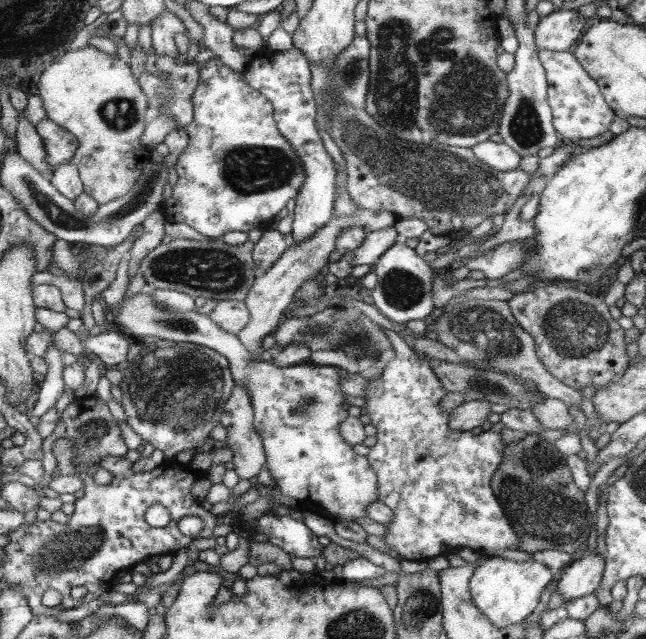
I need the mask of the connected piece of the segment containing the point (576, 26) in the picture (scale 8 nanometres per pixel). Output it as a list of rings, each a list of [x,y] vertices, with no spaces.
[[[558,9],[540,19],[539,26],[533,30],[535,43],[539,50],[551,52],[570,52],[574,42],[582,37],[588,18],[578,9]]]

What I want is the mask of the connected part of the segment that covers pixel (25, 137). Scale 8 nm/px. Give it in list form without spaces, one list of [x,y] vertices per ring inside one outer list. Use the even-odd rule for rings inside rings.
[[[24,109],[19,112],[15,138],[17,152],[22,158],[28,160],[28,164],[32,168],[36,168],[38,172],[46,175],[46,172],[50,172],[52,167],[48,165],[48,155],[47,150],[44,149],[43,138],[40,137],[40,133],[36,130],[36,127],[28,121],[28,117],[24,115]]]

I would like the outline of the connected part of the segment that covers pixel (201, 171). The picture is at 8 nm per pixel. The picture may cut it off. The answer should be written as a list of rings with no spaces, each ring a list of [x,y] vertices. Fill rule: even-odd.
[[[217,57],[211,58],[200,73],[200,80],[192,94],[194,120],[184,127],[188,133],[188,146],[176,162],[178,181],[172,188],[172,199],[161,210],[165,220],[185,222],[210,237],[220,238],[226,232],[248,232],[259,228],[258,224],[270,222],[286,202],[296,199],[307,180],[303,160],[296,154],[292,144],[276,126],[275,107],[272,102],[250,86],[243,73],[233,71]]]

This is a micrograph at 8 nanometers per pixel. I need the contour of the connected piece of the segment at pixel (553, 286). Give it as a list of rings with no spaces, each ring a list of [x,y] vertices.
[[[548,282],[532,292],[515,294],[508,306],[520,327],[534,337],[540,361],[566,386],[580,392],[591,385],[601,390],[627,372],[630,356],[626,352],[625,329],[610,316],[600,296],[570,288],[562,282]]]

